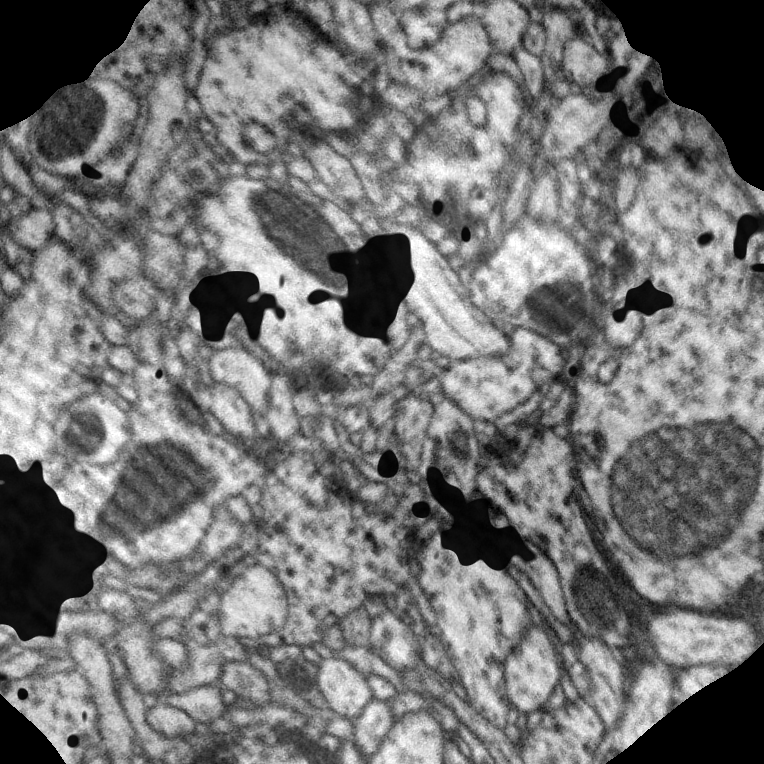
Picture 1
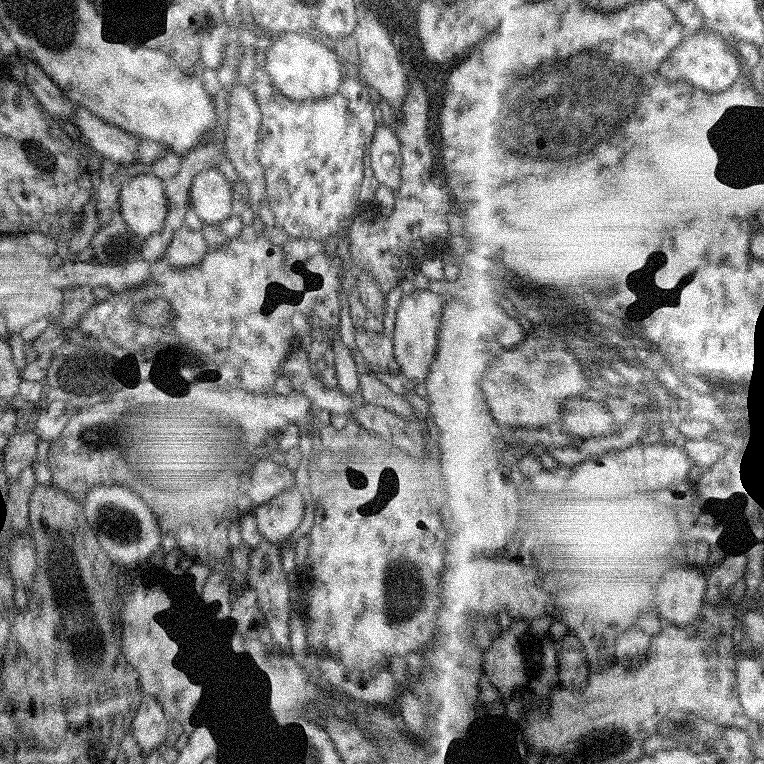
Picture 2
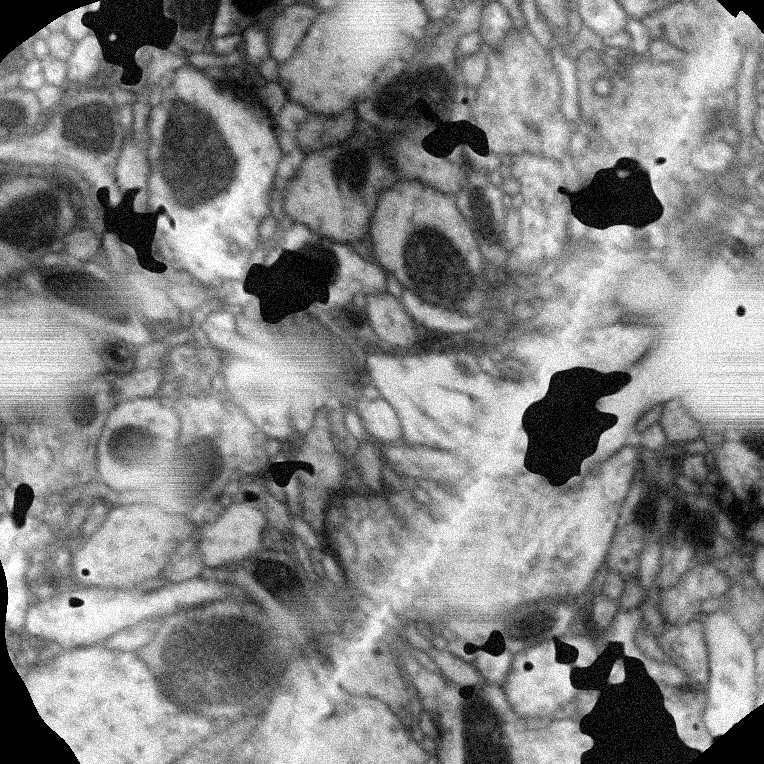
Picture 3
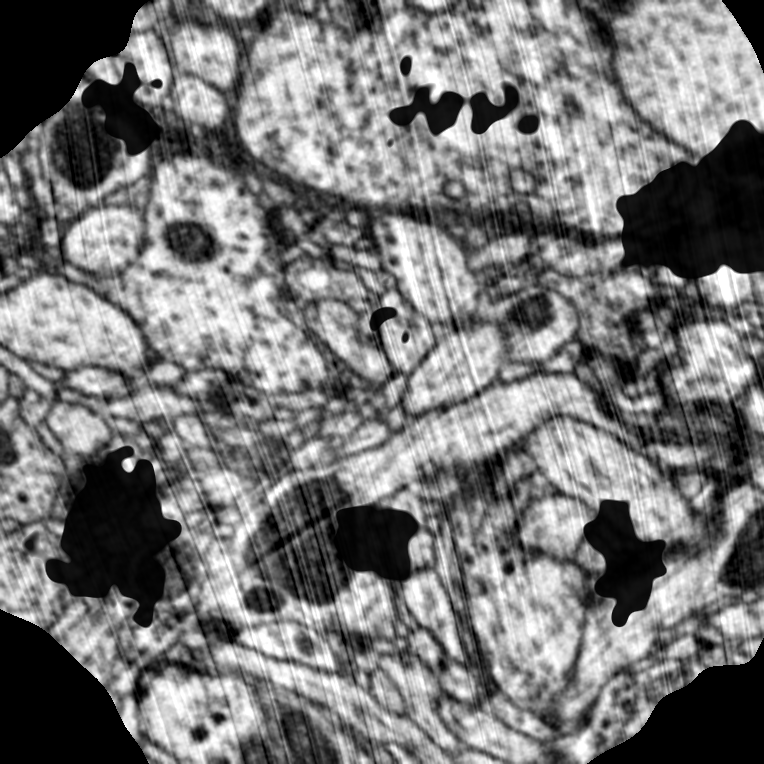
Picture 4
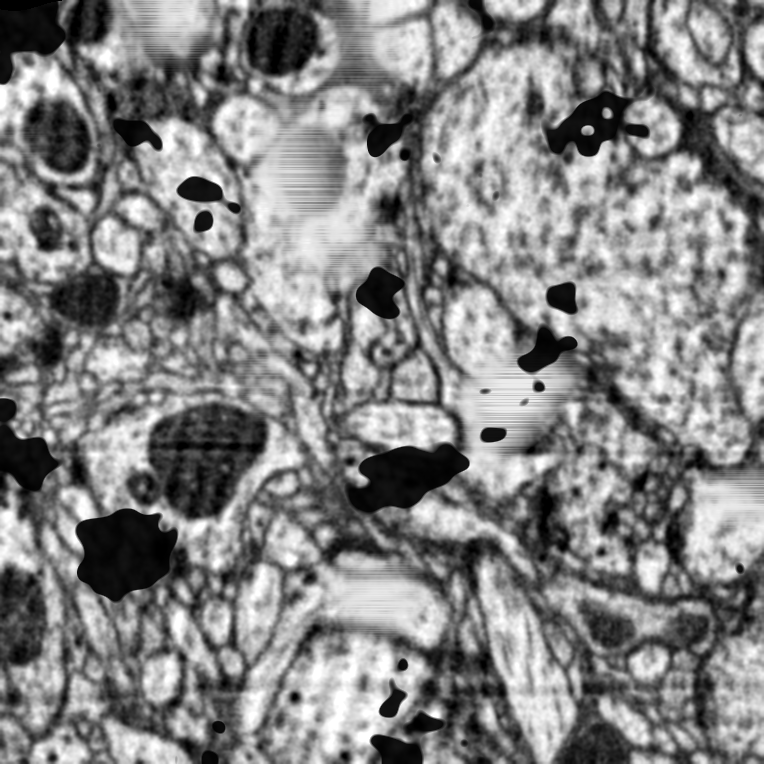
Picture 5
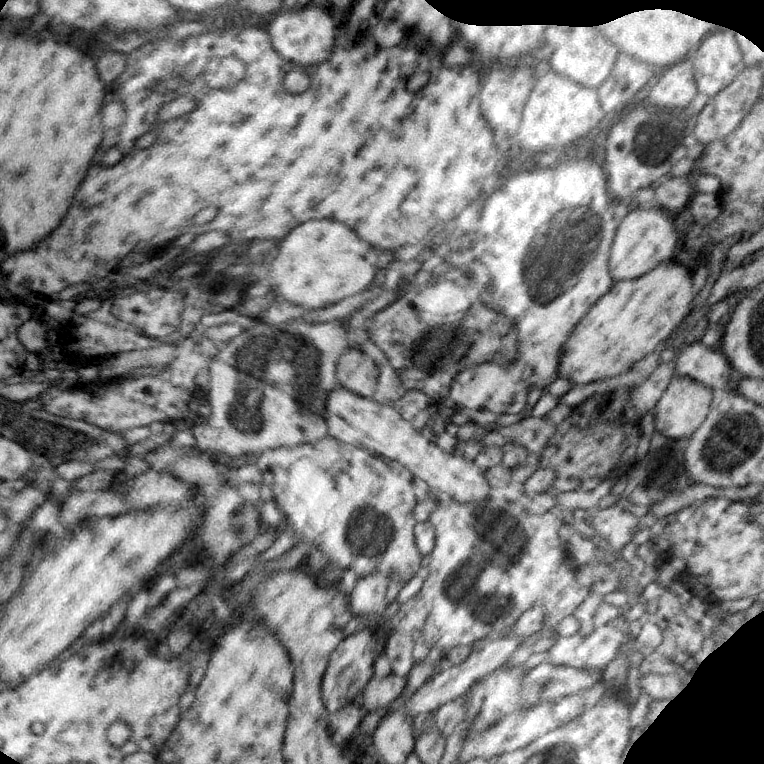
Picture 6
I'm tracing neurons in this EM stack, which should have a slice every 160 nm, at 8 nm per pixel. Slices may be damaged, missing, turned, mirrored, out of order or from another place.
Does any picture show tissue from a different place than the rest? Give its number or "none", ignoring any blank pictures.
3

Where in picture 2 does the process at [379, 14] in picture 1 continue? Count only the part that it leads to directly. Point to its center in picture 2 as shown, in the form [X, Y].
[600, 610]

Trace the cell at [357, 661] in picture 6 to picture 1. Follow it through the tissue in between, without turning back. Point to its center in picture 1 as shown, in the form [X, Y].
[232, 366]

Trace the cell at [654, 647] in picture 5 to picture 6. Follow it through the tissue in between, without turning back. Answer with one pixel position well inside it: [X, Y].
[4, 457]

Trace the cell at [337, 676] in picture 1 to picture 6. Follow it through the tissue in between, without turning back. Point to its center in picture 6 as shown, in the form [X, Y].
[680, 410]

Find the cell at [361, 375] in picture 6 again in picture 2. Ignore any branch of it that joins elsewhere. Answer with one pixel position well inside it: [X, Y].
[418, 321]

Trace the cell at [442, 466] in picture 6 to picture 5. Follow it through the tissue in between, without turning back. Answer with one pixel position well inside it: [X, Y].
[429, 432]

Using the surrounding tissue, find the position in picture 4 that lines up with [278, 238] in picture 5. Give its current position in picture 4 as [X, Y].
[214, 328]

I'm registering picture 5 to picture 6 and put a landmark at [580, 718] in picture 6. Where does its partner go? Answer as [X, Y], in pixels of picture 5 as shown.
[20, 548]

